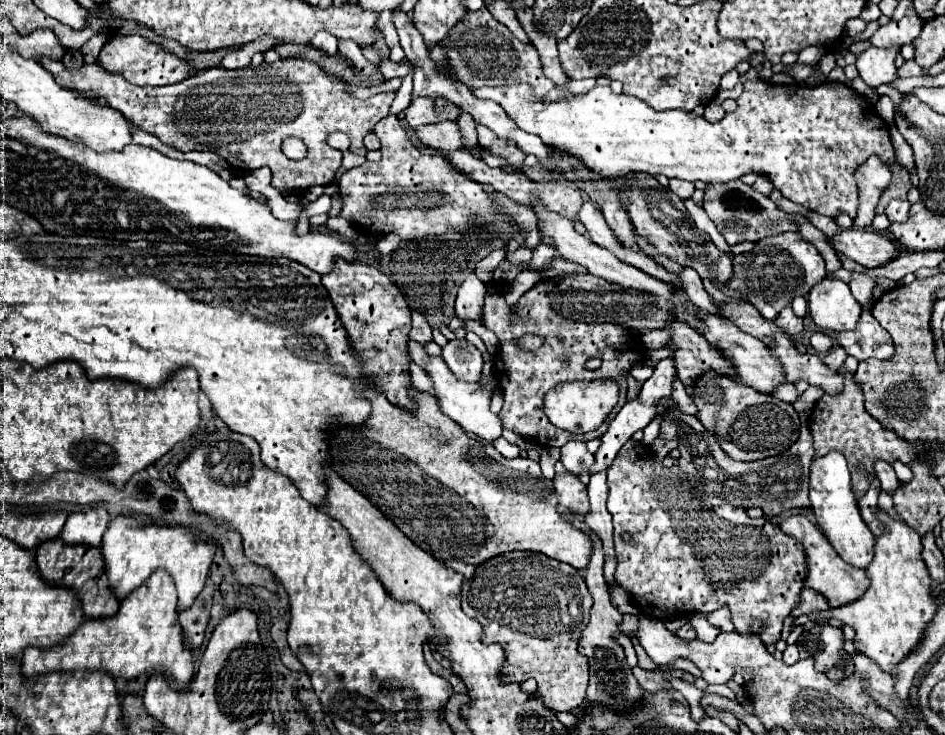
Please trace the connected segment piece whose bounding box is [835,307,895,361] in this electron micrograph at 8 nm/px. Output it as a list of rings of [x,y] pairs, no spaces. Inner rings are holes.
[[[862,307],[863,315],[857,323],[857,327],[853,331],[845,331],[845,333],[837,333],[835,339],[837,343],[849,353],[853,355],[857,361],[867,361],[867,359],[891,359],[895,353],[893,347],[893,339],[887,331],[883,331],[883,327],[879,327],[879,323],[875,321],[875,317],[871,315],[871,311]]]

